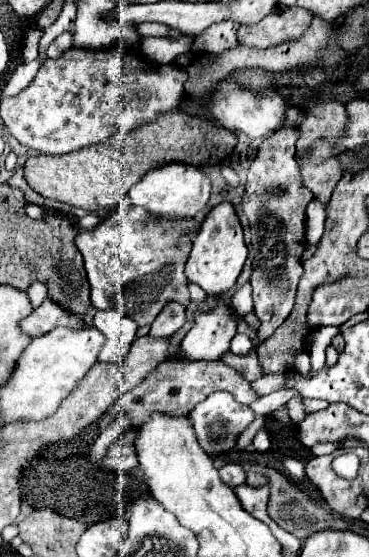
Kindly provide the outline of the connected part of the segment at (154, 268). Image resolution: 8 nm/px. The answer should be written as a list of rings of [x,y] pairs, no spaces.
[[[135,205],[115,211],[93,229],[81,229],[75,237],[75,245],[85,261],[93,307],[115,307],[129,315],[139,327],[151,325],[171,301],[177,301],[187,309],[191,303],[187,277],[183,273],[187,257],[177,249],[177,241],[185,233],[195,237],[197,223],[193,219],[173,221]]]

